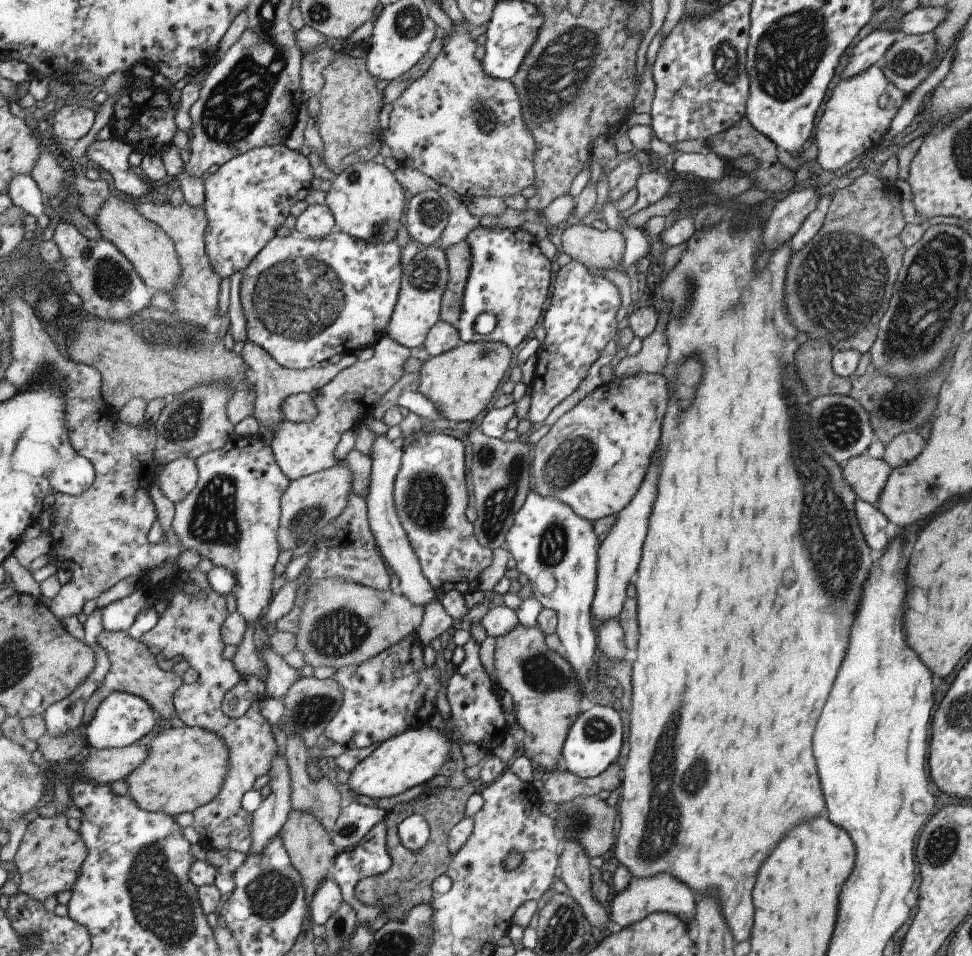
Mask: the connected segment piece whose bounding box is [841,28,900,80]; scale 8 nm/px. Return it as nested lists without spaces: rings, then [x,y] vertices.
[[[877,28],[870,34],[867,34],[862,40],[859,40],[841,70],[841,78],[847,80],[863,70],[867,70],[869,66],[876,65],[876,62],[883,56],[883,53],[895,42],[900,35],[895,34],[893,30],[881,30]]]

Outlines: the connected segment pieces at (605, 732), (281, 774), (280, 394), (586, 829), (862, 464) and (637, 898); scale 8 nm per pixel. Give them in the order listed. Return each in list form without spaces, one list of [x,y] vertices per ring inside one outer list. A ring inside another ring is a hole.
[[[594,704],[581,712],[569,728],[561,749],[560,768],[581,778],[595,777],[601,774],[619,756],[623,742],[621,719],[612,708]]]
[[[275,752],[267,772],[269,794],[251,813],[251,844],[249,854],[257,854],[269,838],[281,830],[290,810],[291,784],[285,756]]]
[[[247,340],[245,344],[243,344],[239,356],[241,356],[241,360],[243,360],[243,364],[245,364],[246,368],[249,368],[251,376],[253,376],[255,401],[252,416],[257,420],[259,426],[265,427],[271,434],[277,430],[277,426],[281,424],[281,420],[285,420],[283,414],[279,412],[279,406],[281,406],[281,402],[283,402],[287,396],[293,396],[297,393],[315,393],[318,388],[323,388],[325,384],[329,384],[342,368],[356,361],[355,353],[351,352],[341,356],[335,364],[328,363],[326,367],[315,365],[306,369],[293,370],[279,366],[267,352]]]
[[[579,796],[568,800],[559,806],[555,806],[555,811],[552,814],[555,820],[555,826],[558,830],[558,843],[561,840],[569,840],[569,842],[577,842],[588,858],[600,856],[608,858],[612,852],[613,845],[613,822],[615,822],[616,809],[607,806],[604,800],[595,796]]]
[[[864,452],[849,458],[841,468],[842,476],[856,498],[877,507],[879,492],[889,476],[890,466],[883,459],[871,458]]]
[[[663,874],[645,876],[641,879],[633,876],[625,890],[614,894],[608,918],[619,928],[625,928],[625,926],[631,926],[631,924],[643,920],[647,914],[653,914],[653,912],[669,912],[675,918],[679,918],[683,924],[689,926],[693,922],[693,916],[695,916],[693,894],[689,892],[689,888],[683,888],[683,884],[677,884],[677,880],[673,880],[669,876],[663,876]]]

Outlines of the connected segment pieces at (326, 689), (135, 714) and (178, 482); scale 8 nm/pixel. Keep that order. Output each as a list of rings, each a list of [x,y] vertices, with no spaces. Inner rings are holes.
[[[313,676],[301,677],[287,688],[285,694],[280,698],[280,702],[283,704],[283,713],[276,722],[278,733],[285,736],[297,734],[303,740],[306,748],[313,751],[315,742],[325,725],[337,714],[338,706],[341,706],[341,688],[330,677],[321,680]]]
[[[111,692],[101,700],[93,718],[86,724],[85,747],[103,750],[136,743],[153,728],[156,720],[159,720],[158,715],[139,696],[129,692]]]
[[[182,455],[181,458],[165,463],[161,470],[156,470],[154,480],[159,483],[161,495],[173,504],[177,504],[189,494],[196,483],[195,461]]]

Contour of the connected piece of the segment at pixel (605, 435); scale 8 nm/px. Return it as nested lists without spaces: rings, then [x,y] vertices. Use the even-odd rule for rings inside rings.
[[[635,374],[621,379],[613,378],[588,393],[573,408],[559,416],[532,446],[530,466],[531,487],[545,498],[555,498],[573,508],[573,512],[590,522],[623,510],[637,492],[651,462],[651,455],[660,440],[667,384],[659,374]]]

